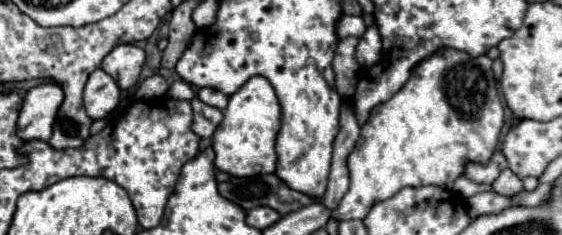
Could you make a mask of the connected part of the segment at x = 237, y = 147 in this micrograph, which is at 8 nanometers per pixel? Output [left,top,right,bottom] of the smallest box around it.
[212,77,280,177]

